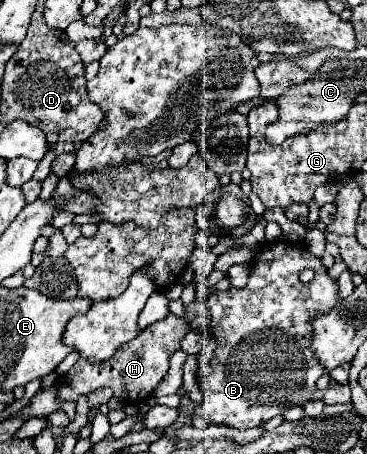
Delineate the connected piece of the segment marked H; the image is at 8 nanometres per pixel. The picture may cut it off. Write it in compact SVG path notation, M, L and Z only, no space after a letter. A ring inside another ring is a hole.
M168 314L168 318L150 324L140 330L134 340L122 344L106 364L86 364L86 360L78 360L58 382L58 400L60 402L76 402L80 396L94 392L96 388L112 388L114 398L124 404L144 402L152 396L158 382L166 376L170 368L170 354L180 348L180 342L188 330L188 322L184 318L176 318Z

